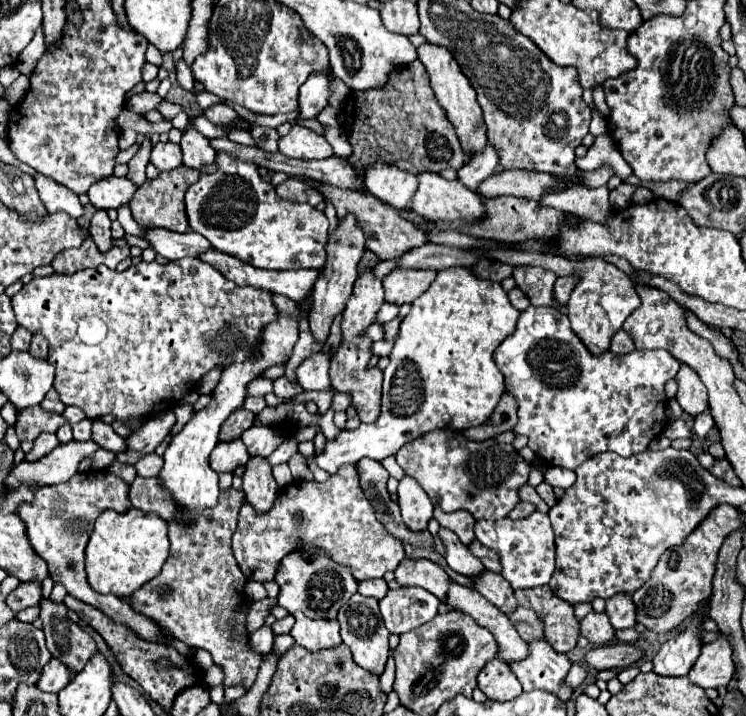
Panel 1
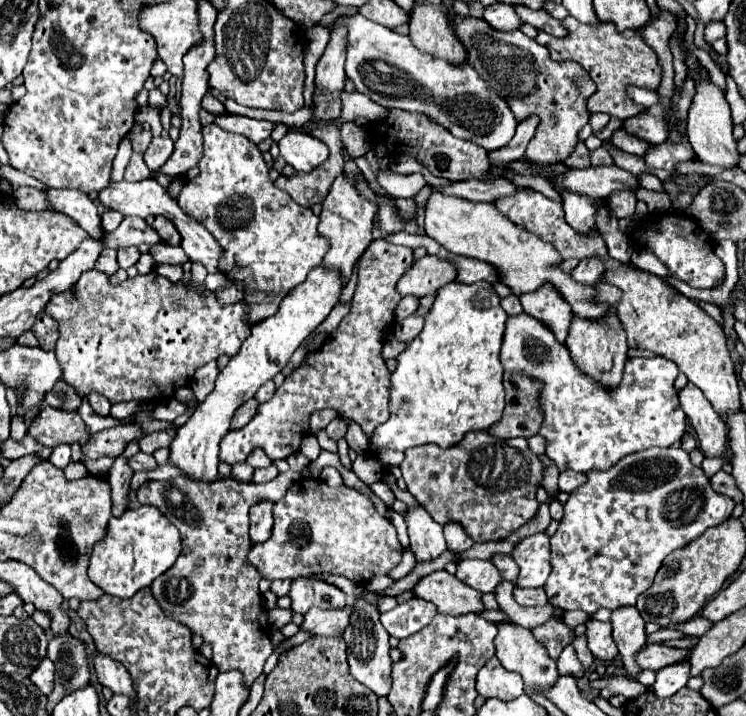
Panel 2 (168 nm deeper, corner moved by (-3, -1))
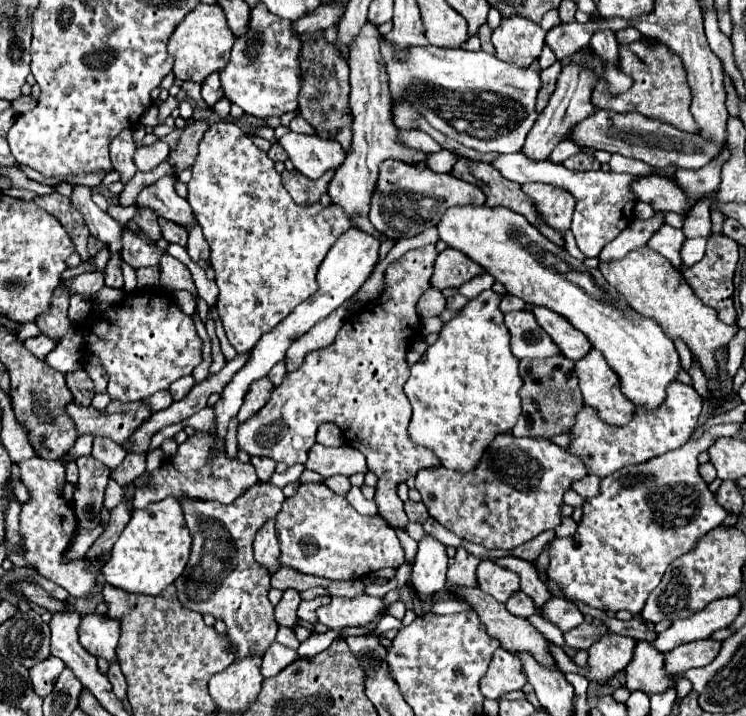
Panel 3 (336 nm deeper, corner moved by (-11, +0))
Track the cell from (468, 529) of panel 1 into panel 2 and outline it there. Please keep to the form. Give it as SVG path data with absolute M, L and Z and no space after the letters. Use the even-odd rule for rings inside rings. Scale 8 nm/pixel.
M445 524L445 540L447 540L447 550L451 552L465 552L473 546L473 540L459 528L459 524Z

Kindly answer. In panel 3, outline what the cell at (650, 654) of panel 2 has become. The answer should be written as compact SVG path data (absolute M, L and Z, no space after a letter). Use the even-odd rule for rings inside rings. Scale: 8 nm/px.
M713 639L691 641L687 645L679 645L671 651L667 651L665 667L667 667L667 671L671 671L671 675L683 673L693 667L705 667L707 663L711 663L711 659L717 657L719 649L721 649L721 643L713 641Z

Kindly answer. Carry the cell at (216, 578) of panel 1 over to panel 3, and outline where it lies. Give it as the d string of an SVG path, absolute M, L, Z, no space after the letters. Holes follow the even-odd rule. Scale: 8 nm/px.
M257 483L255 487L249 487L243 495L239 495L239 499L235 499L235 503L229 503L229 505L215 503L215 501L203 501L203 499L179 499L183 515L185 515L185 523L193 537L193 545L191 545L191 559L185 571L173 583L177 589L177 597L183 603L183 607L187 607L189 611L197 611L201 615L209 613L227 625L229 651L235 655L235 661L251 657L251 655L261 657L263 651L267 651L267 647L271 647L271 643L275 641L275 635L279 629L273 617L273 605L267 599L267 593L271 589L269 571L263 565L255 563L253 539L259 527L269 517L275 517L279 513L283 501L285 501L283 489L275 485L265 485L265 483L263 485Z

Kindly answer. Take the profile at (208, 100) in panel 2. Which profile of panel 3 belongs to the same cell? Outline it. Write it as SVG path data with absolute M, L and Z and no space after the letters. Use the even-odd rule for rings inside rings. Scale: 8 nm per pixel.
M211 73L205 81L203 81L203 91L201 91L203 99L209 103L209 107L213 107L219 99L223 99L223 89L219 83L219 73Z

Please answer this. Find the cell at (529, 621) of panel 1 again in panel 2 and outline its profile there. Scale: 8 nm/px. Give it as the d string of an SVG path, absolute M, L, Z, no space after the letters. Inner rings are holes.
M555 618L547 620L547 624L541 624L539 628L533 628L531 632L547 648L547 652L553 660L557 660L559 654L563 652L563 648L569 646L575 638L575 632L567 624L563 624L561 620L555 620Z

